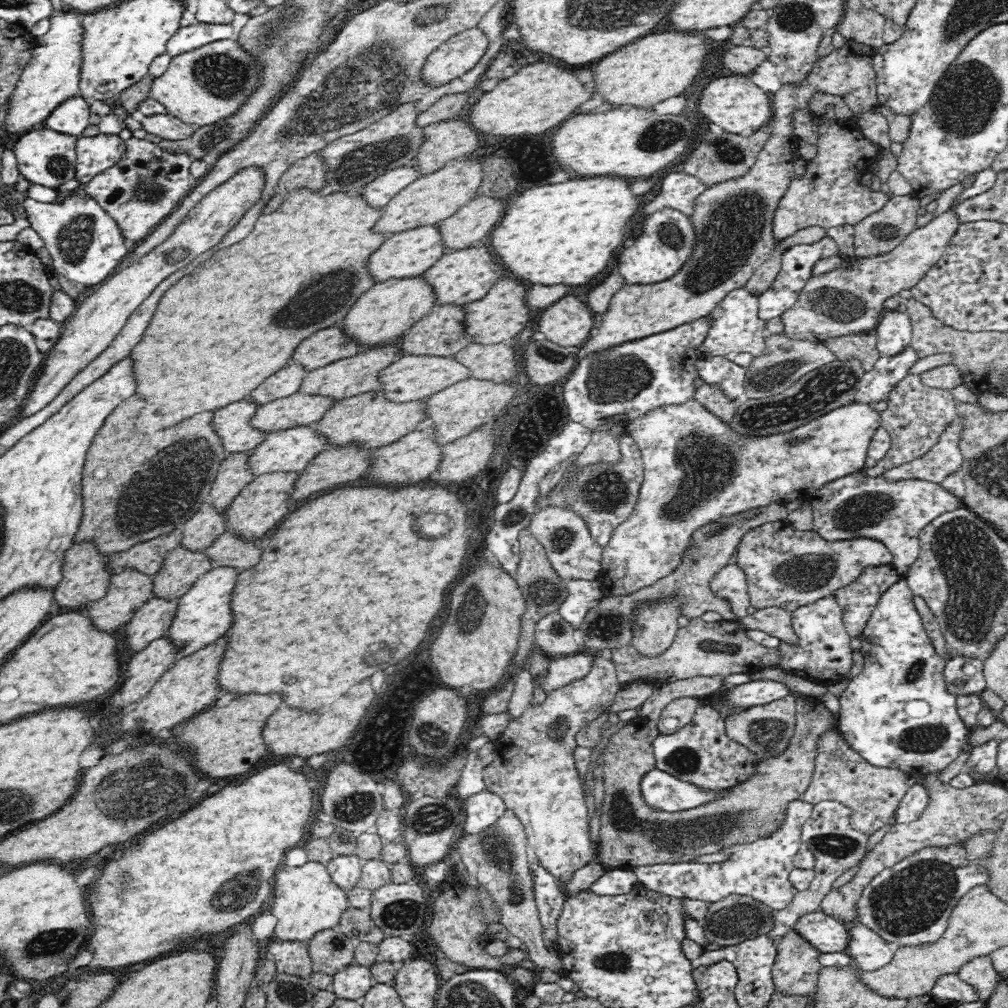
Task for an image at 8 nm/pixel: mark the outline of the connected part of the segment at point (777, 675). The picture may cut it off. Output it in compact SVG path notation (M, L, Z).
M764 668L753 675L749 675L750 680L776 680L776 682L782 682L791 691L801 692L803 694L810 694L820 698L826 687L822 683L811 681L804 677L798 676L790 671L786 671L780 668Z

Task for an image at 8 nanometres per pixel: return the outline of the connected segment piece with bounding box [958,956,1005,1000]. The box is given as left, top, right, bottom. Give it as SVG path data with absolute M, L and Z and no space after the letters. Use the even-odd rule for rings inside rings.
M982 956L982 958L972 960L958 972L958 976L964 982L976 987L982 995L982 1000L986 1000L996 991L998 984L1005 978L1004 972L998 971L991 956Z

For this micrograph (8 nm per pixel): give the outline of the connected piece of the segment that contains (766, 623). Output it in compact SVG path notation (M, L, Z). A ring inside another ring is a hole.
M769 606L757 610L754 614L745 616L740 622L750 630L763 630L764 632L779 638L785 646L800 648L802 641L800 635L792 625L791 611L780 606Z

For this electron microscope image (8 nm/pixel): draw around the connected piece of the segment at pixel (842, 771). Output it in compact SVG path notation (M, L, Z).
M832 713L830 715L834 717L834 720L830 720L830 724L816 737L813 775L808 790L806 790L801 800L812 806L826 801L838 802L850 813L850 816L848 816L850 829L869 839L876 832L880 832L884 828L890 828L890 826L892 827L895 824L895 817L903 797L906 795L906 791L918 779L915 775L897 768L881 767L870 763L870 760L856 752L852 745L846 741L844 733L842 733L841 728L836 722L836 715Z

